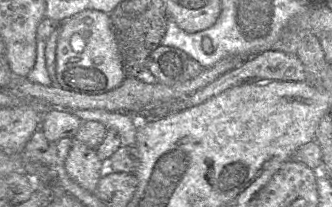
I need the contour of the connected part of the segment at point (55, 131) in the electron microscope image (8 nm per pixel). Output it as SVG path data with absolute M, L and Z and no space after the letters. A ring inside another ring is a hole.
M54 107L43 115L40 129L50 142L57 142L63 137L74 138L82 123L83 121L72 113Z

